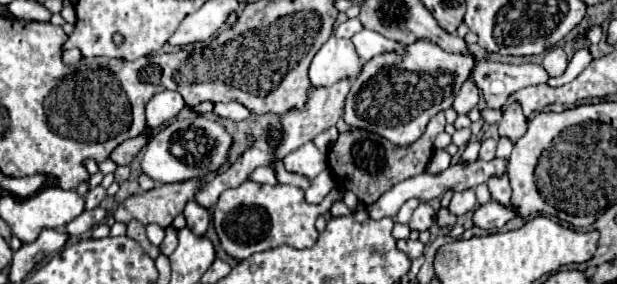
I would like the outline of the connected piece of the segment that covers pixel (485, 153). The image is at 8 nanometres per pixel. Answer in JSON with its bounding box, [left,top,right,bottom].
[480,139,496,161]

